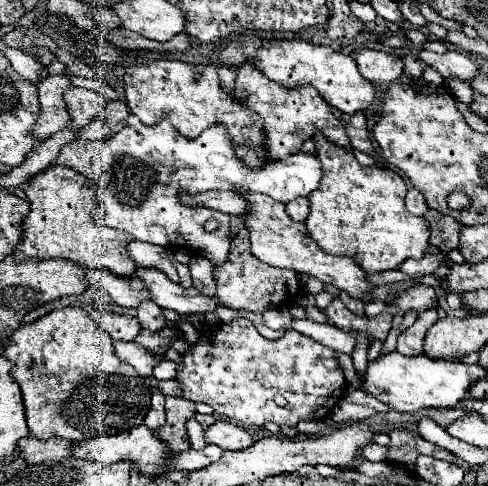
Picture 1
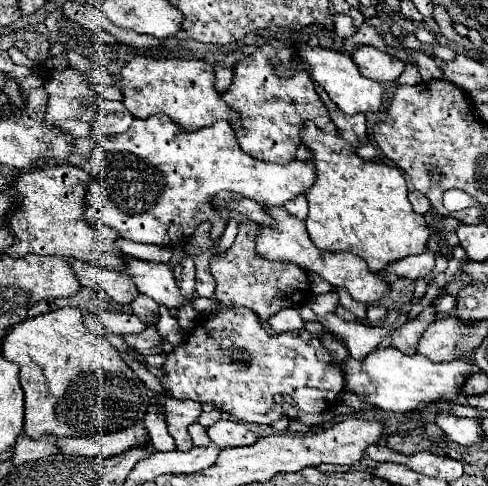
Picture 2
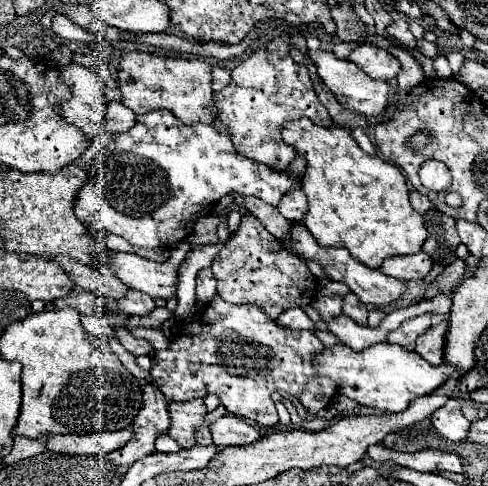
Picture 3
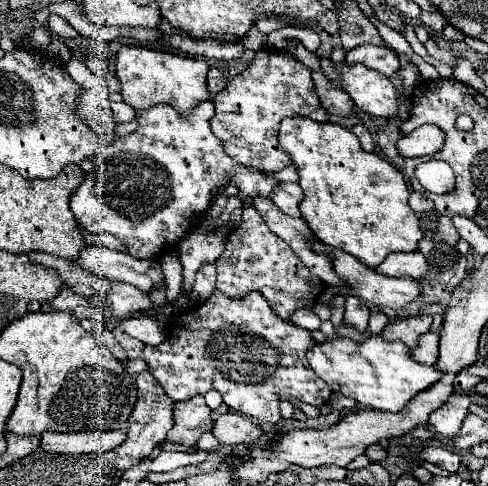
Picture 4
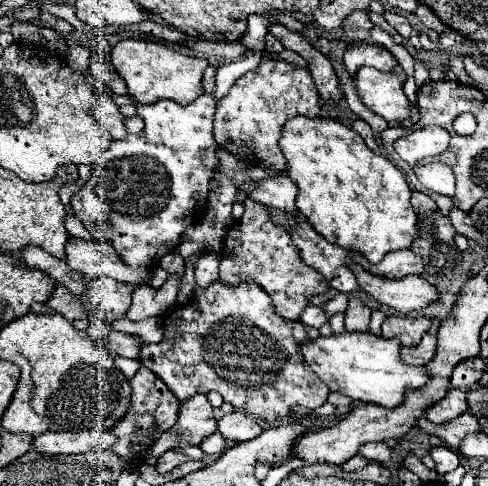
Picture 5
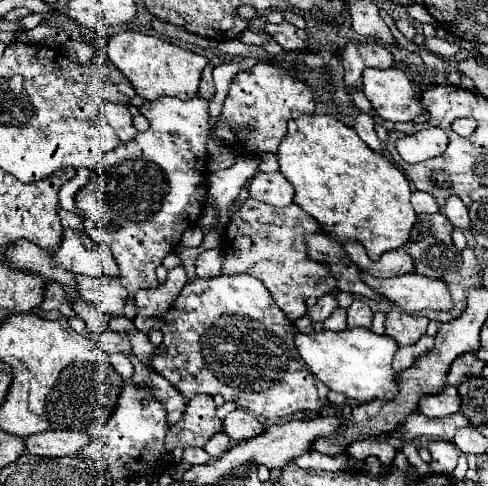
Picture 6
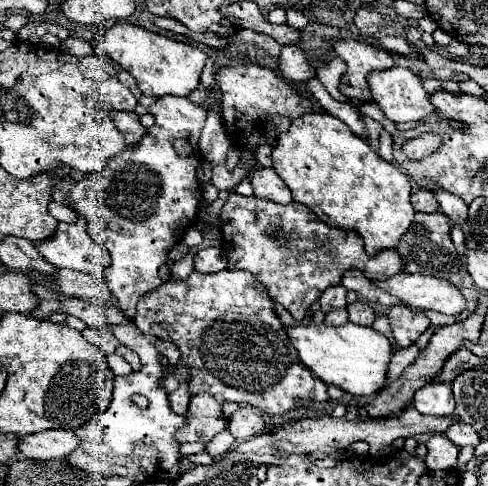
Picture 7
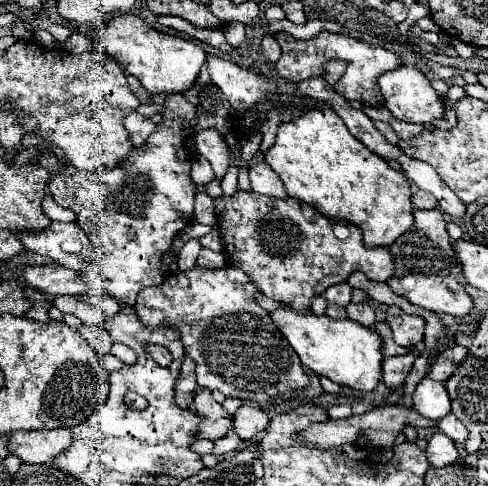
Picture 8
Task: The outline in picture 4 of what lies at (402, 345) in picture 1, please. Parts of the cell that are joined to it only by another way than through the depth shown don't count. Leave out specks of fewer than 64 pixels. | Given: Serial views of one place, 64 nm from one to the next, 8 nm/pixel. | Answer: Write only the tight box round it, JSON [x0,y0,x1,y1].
[382,316,432,348]

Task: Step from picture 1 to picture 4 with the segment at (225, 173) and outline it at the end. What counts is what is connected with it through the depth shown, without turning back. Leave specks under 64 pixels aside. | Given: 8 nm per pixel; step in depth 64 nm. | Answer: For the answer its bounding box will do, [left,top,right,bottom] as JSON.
[70,102,280,258]

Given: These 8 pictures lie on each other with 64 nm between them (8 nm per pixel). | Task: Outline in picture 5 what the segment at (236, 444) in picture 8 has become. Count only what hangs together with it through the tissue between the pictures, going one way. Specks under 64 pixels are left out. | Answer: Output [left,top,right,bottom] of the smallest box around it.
[200,432,226,454]

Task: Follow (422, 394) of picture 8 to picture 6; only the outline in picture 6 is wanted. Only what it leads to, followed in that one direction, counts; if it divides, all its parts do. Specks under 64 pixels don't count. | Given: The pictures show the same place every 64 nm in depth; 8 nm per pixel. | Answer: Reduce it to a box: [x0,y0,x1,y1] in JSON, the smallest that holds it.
[420,386,460,418]

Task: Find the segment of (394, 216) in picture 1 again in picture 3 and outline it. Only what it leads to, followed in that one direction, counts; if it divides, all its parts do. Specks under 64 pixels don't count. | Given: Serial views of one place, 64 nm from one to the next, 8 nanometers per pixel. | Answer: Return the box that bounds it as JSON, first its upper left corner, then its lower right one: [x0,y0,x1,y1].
[282,118,428,268]

